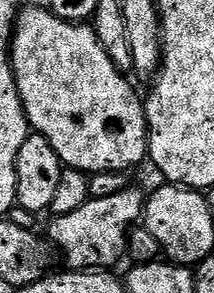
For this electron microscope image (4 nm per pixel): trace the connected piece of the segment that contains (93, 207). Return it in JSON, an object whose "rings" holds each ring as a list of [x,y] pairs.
{"rings":[[[134,185],[124,187],[121,193],[113,193],[113,197],[88,198],[81,209],[73,209],[73,213],[57,215],[50,220],[50,242],[57,251],[59,246],[70,270],[111,269],[119,258],[127,255],[128,234],[142,220],[144,206],[145,191]]]}

